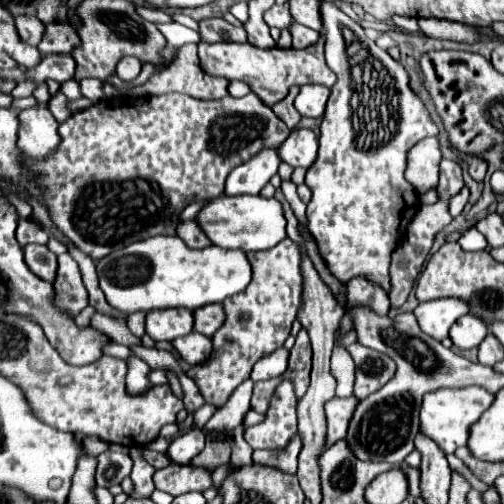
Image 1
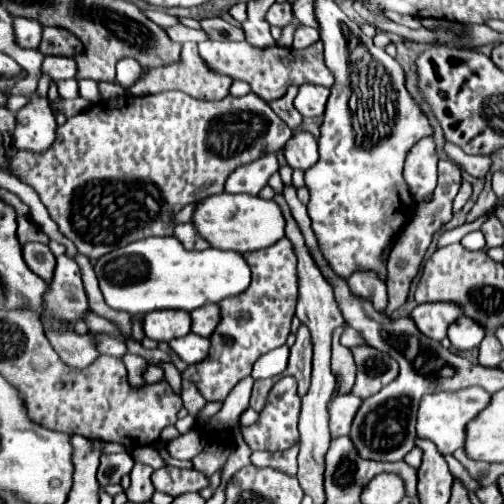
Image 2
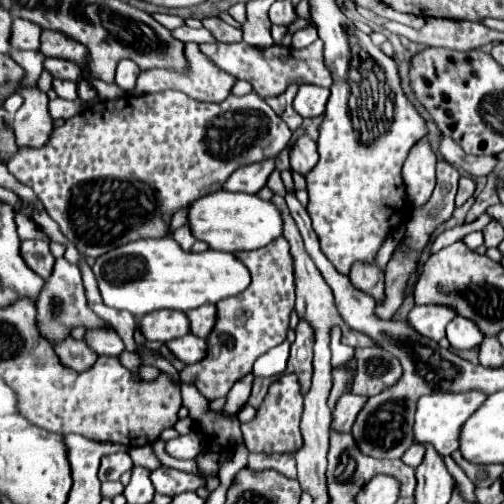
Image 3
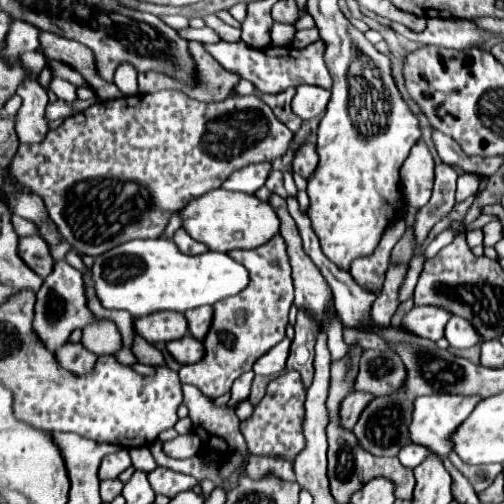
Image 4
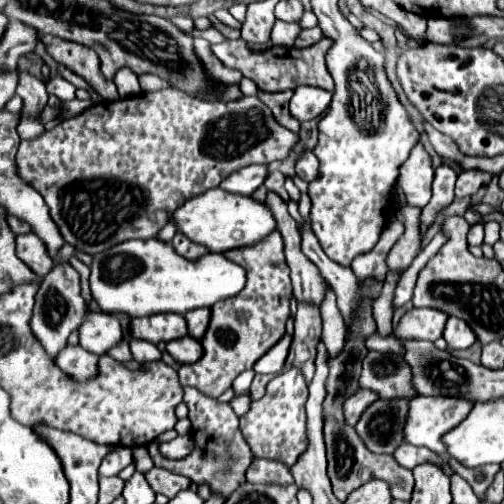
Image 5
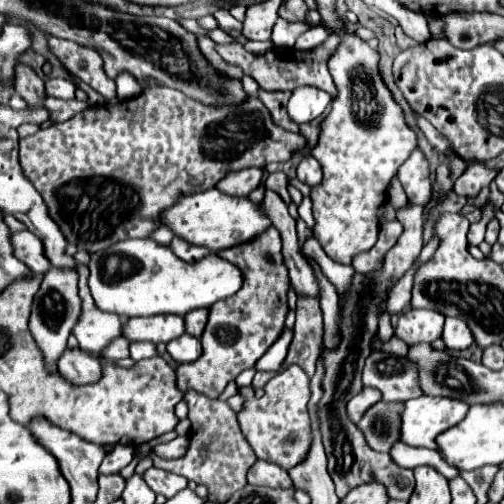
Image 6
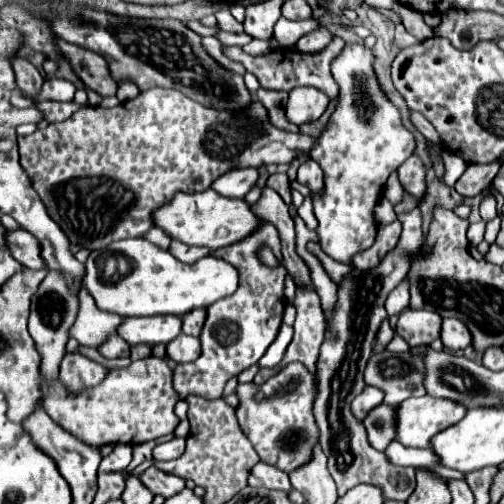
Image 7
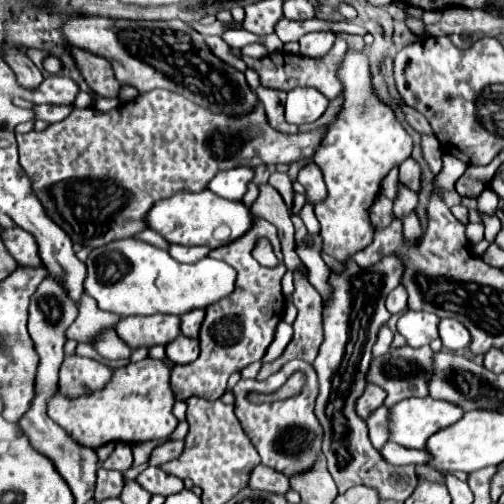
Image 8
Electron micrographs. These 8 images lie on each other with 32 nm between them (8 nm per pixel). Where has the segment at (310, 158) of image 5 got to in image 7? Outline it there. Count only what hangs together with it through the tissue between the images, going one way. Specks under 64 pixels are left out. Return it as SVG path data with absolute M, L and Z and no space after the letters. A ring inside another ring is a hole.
M306 160L298 168L298 182L300 184L306 184L312 192L320 192L320 188L324 188L322 168L314 160Z

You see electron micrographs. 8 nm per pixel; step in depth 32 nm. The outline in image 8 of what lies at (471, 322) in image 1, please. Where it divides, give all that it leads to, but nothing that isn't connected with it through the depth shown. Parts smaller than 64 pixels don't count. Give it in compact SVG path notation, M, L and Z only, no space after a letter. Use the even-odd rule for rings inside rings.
M444 318L440 322L440 340L448 350L462 350L470 344L470 332L454 318Z

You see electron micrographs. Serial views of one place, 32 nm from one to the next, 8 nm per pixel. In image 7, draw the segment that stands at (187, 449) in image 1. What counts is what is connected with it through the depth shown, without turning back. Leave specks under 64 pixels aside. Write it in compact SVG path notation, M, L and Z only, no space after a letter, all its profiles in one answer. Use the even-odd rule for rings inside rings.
M174 438L170 442L158 444L154 448L154 460L174 460L184 454L184 448L186 448L186 438Z

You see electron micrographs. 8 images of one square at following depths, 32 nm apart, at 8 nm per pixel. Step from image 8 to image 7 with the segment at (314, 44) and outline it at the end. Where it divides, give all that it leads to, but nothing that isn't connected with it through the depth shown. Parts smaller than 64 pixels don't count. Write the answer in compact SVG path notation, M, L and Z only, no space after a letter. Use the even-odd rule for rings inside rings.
M318 28L318 30L312 30L308 34L304 34L298 42L296 42L296 48L300 52L306 52L306 54L314 54L314 52L320 52L328 42L330 42L332 34L326 30L326 28Z

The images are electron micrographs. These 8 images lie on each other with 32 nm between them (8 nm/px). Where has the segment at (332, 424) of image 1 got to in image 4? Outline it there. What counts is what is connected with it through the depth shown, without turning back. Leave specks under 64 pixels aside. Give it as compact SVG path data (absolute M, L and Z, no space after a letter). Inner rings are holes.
M352 392L348 394L342 402L340 402L340 424L344 424L344 428L352 428L360 416L360 412L364 410L364 406L372 400L370 394L364 392Z

